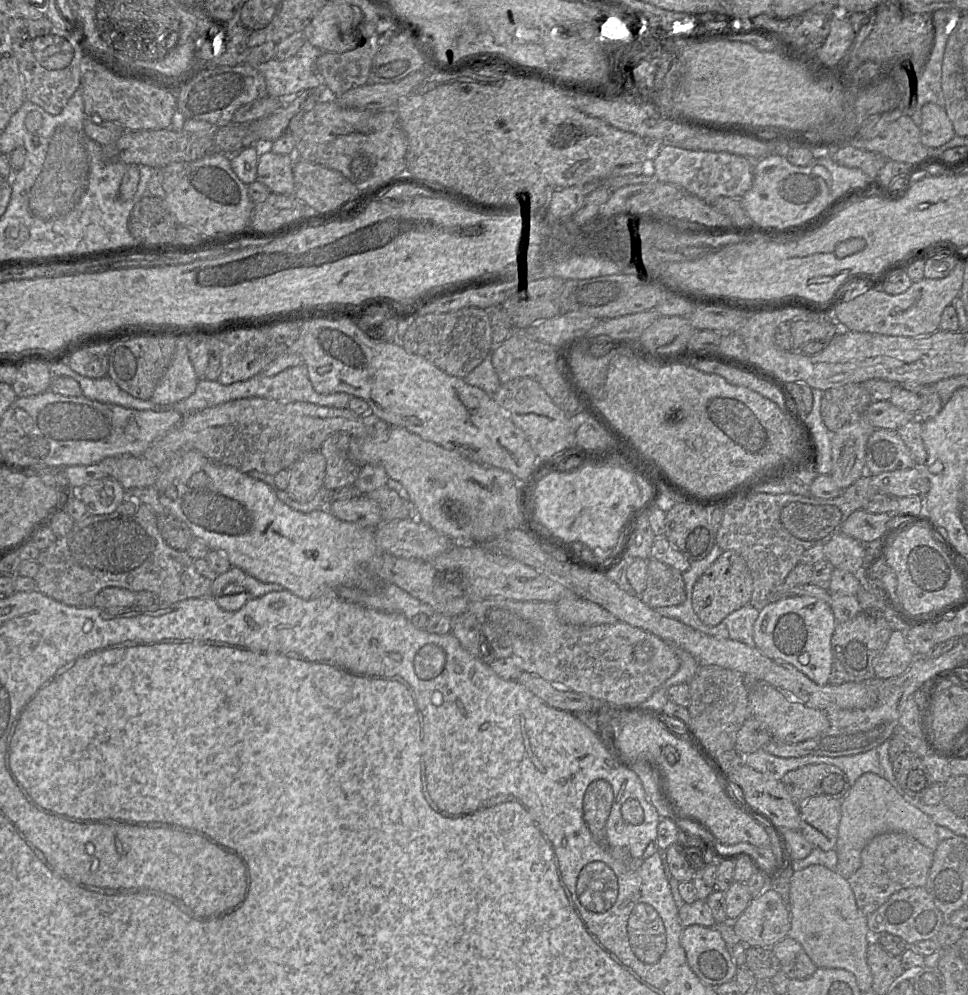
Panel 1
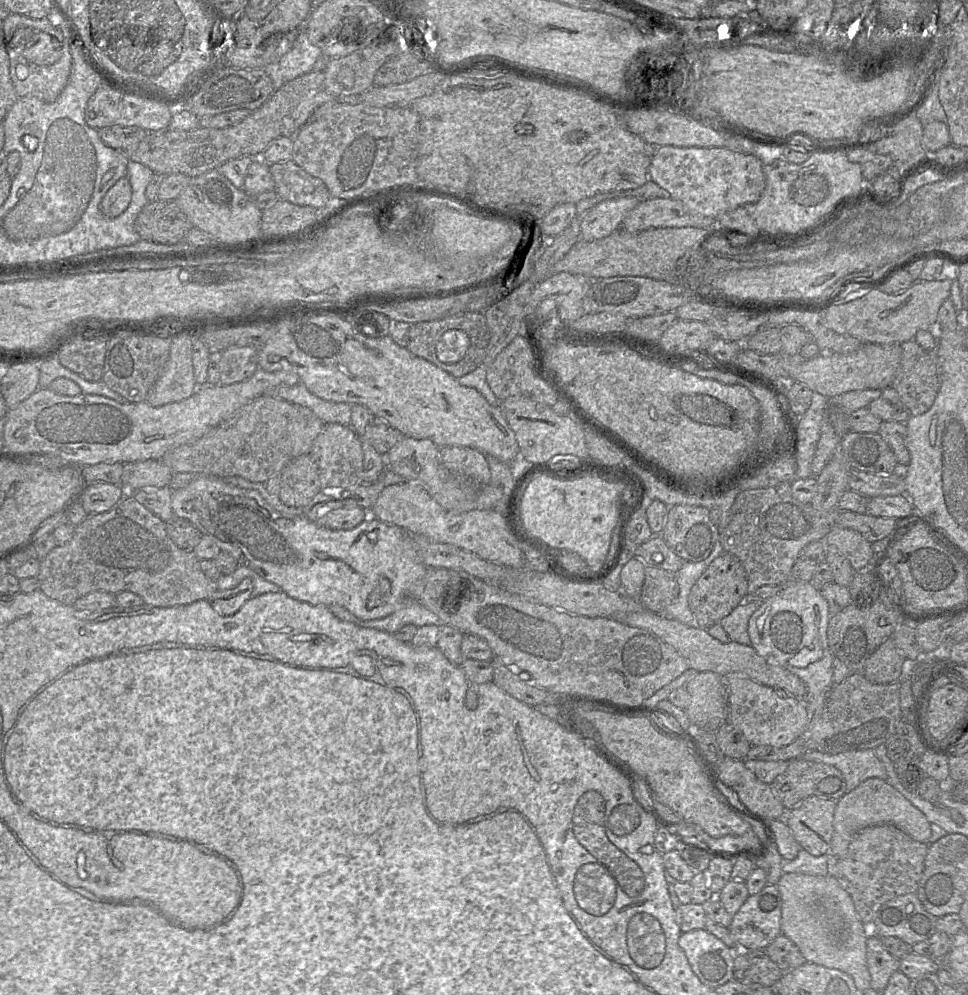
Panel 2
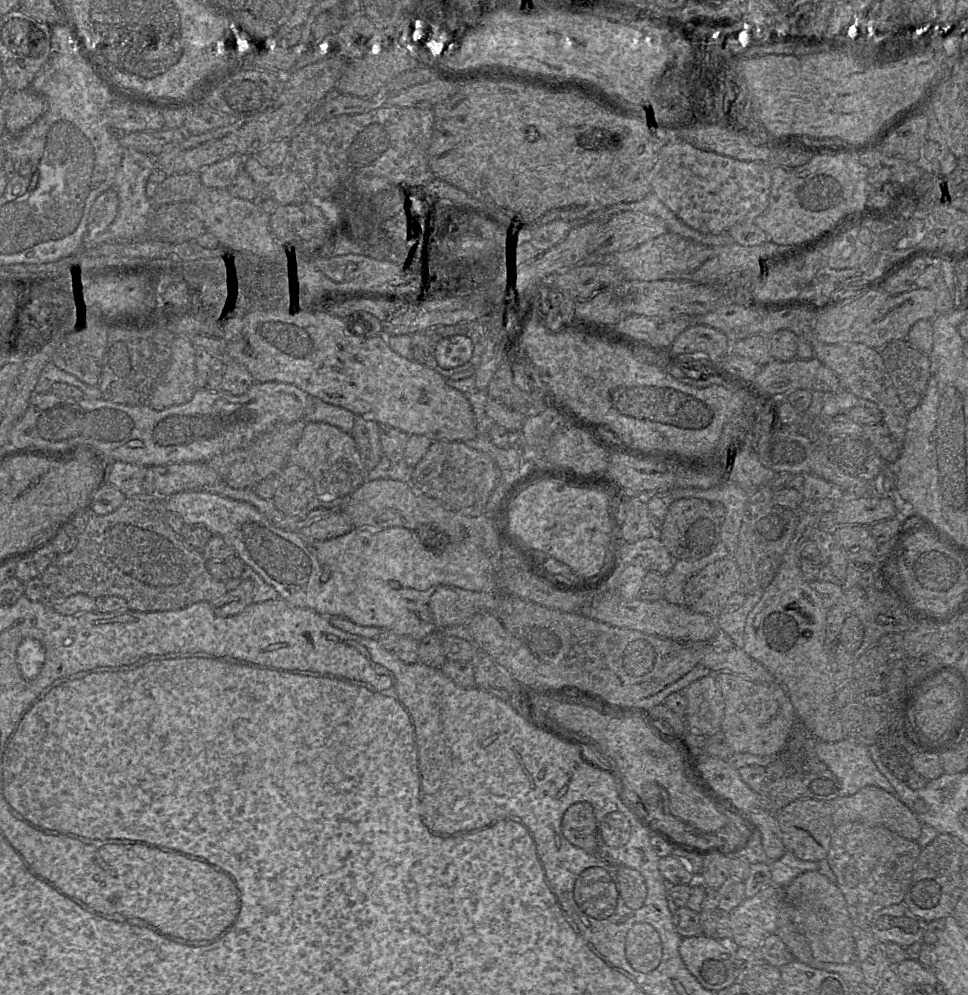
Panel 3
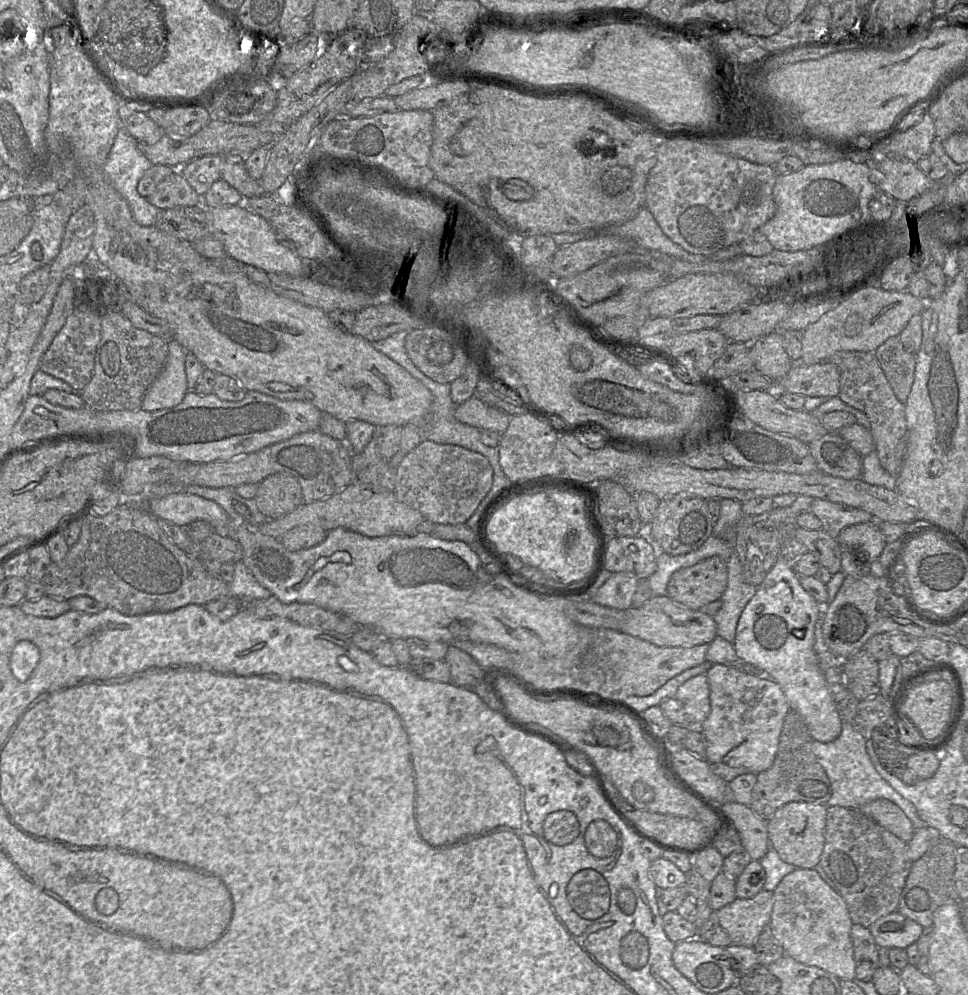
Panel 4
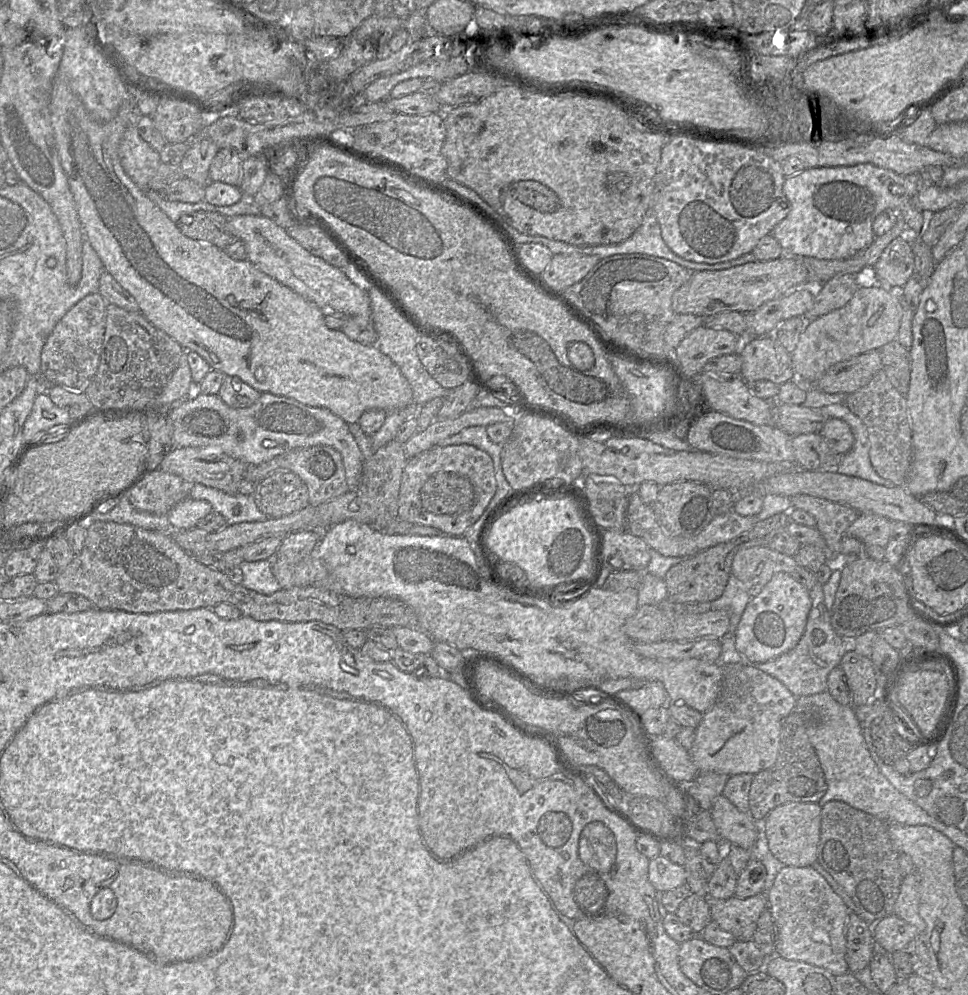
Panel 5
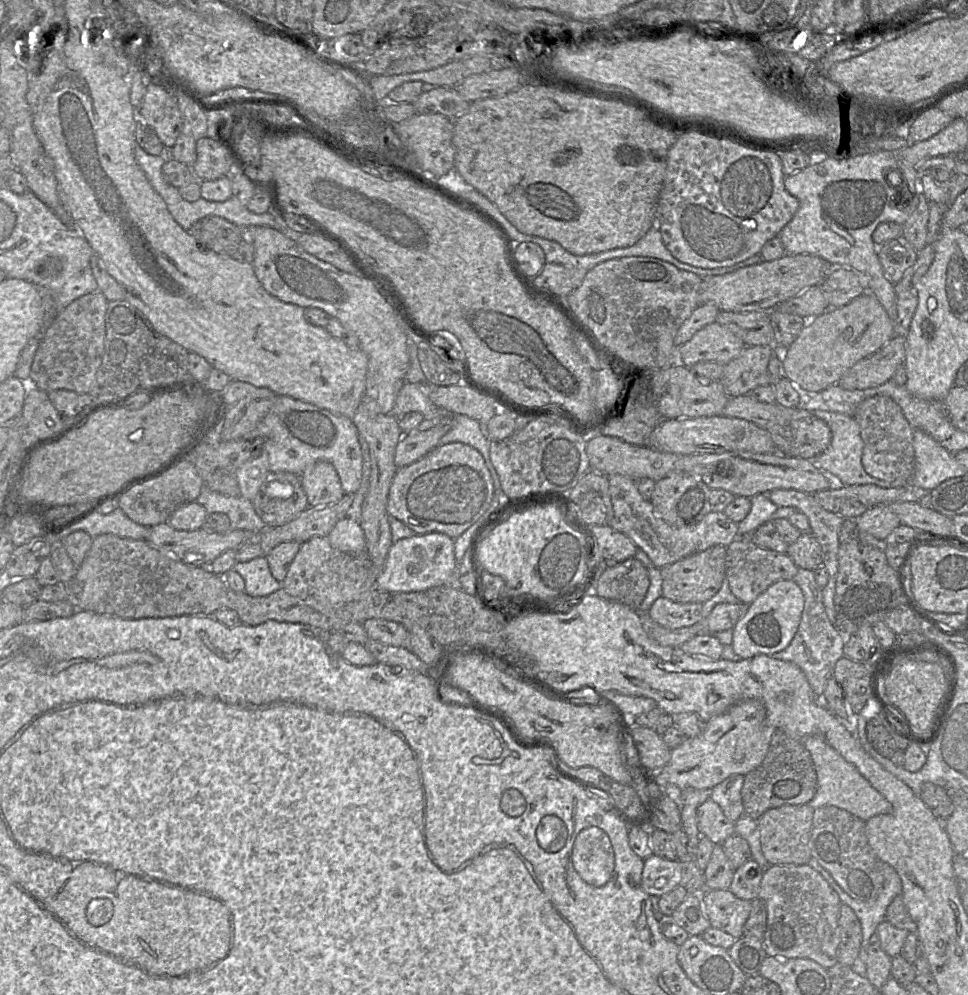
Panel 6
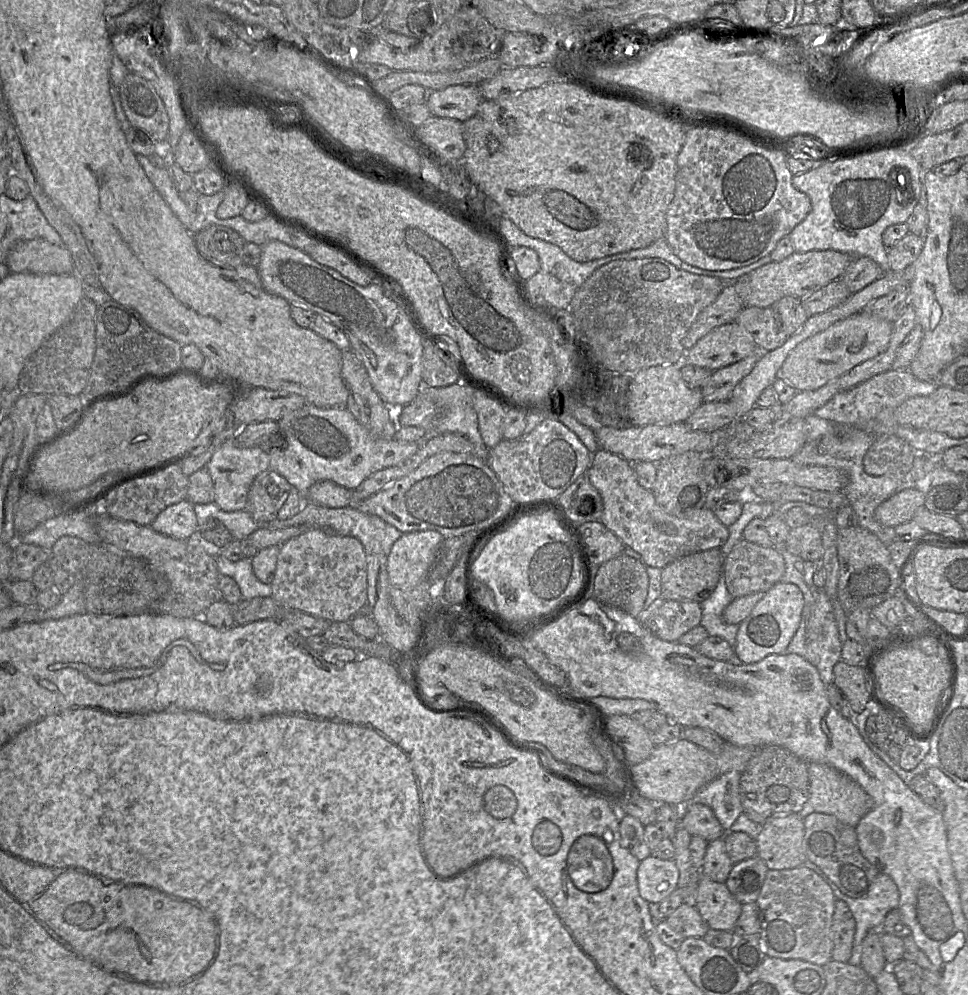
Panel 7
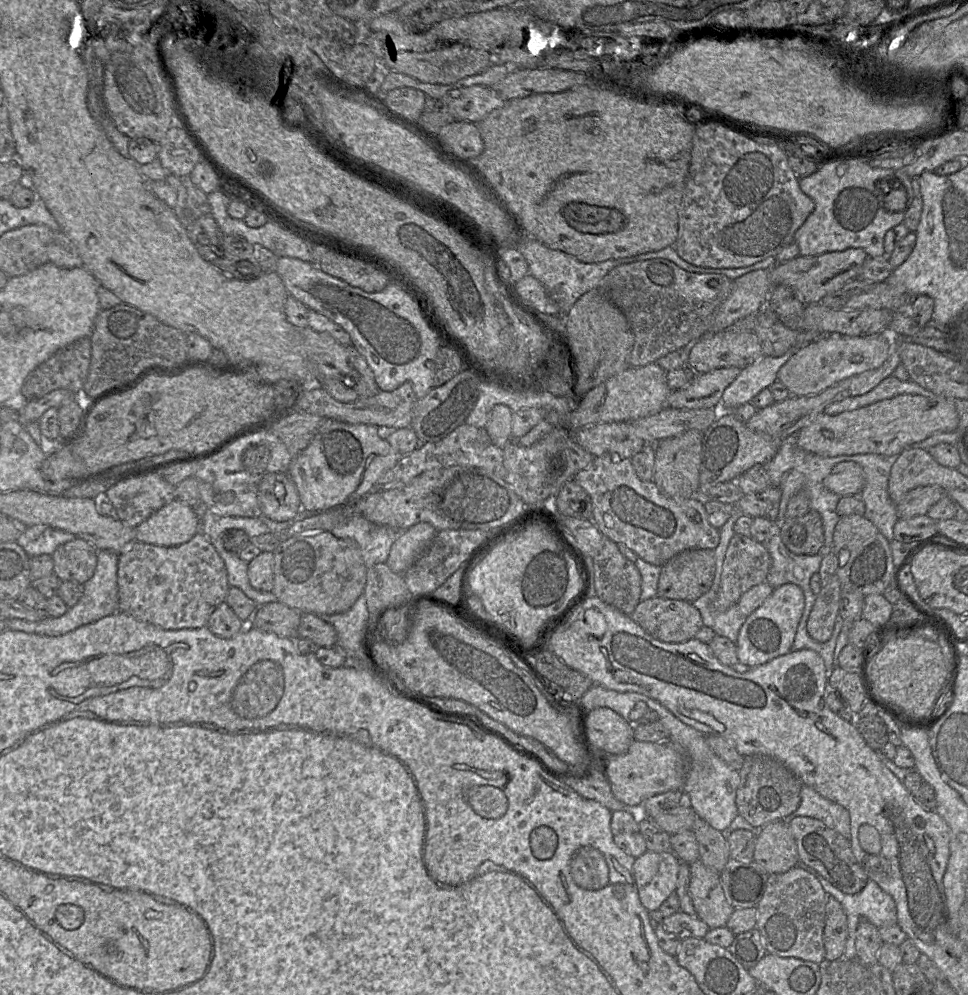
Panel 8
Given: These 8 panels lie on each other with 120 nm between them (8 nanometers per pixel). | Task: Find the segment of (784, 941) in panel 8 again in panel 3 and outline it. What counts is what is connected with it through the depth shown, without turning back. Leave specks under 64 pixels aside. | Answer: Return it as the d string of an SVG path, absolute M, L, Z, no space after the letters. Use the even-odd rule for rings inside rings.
M818 870L796 876L784 887L784 899L793 908L793 922L806 937L812 955L821 962L847 964L856 961L854 924L846 900L837 886Z

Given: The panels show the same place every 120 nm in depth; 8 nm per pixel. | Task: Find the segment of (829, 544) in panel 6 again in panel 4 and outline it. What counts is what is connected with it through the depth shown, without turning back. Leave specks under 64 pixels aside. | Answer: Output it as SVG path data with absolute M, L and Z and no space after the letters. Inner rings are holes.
M814 499L809 511L821 521L822 530L835 539L840 531L849 525L874 520L873 516L864 510L822 499Z

